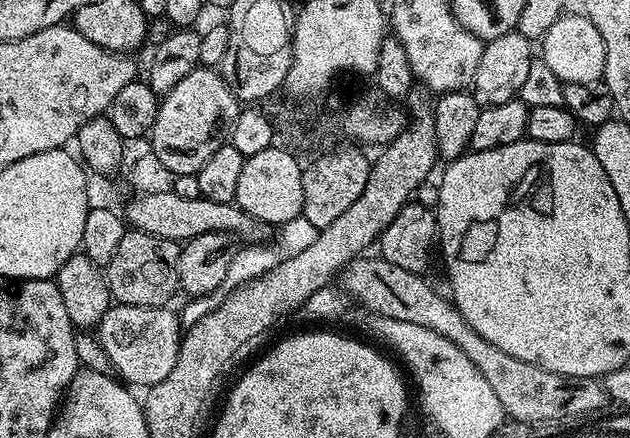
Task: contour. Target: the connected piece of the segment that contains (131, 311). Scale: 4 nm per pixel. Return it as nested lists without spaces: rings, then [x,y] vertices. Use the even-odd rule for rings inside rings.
[[[115,303],[101,319],[97,336],[101,347],[105,347],[105,355],[109,355],[109,363],[113,363],[115,373],[128,386],[150,387],[161,383],[161,379],[165,379],[165,375],[173,371],[173,363],[177,363],[181,317],[171,307],[137,307]]]

